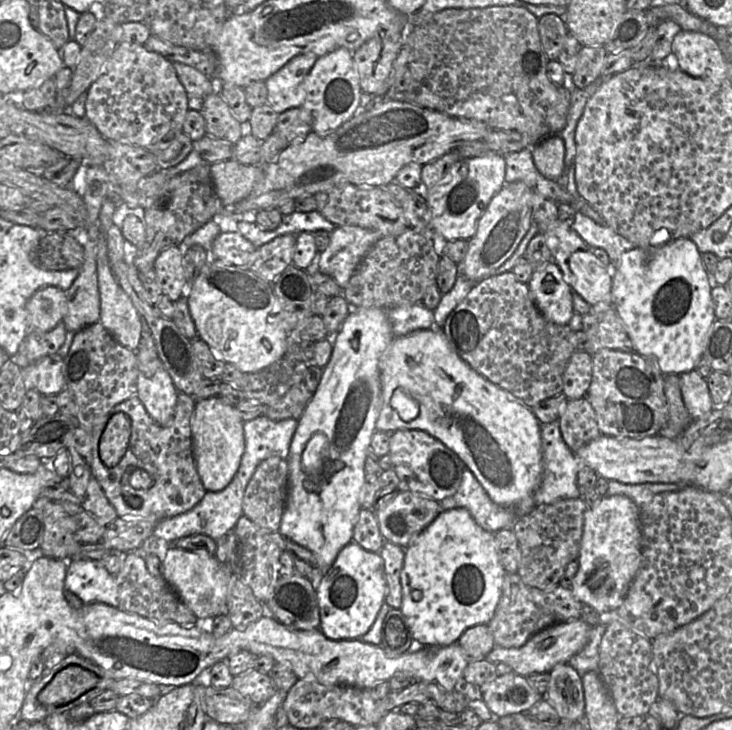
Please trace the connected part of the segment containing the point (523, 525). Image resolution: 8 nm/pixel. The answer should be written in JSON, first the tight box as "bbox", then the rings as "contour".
{"bbox":[512,497,588,591],"contour":[[[582,497],[561,499],[537,505],[529,513],[517,519],[512,527],[521,551],[516,573],[524,584],[544,591],[552,590],[563,582],[568,563],[579,557],[584,513],[587,509],[588,505]]]}

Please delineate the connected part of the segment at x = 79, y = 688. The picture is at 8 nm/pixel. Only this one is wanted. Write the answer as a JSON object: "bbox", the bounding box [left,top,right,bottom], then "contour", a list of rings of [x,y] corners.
{"bbox":[38,667,97,705],"contour":[[[68,667],[60,671],[39,693],[38,700],[45,705],[65,705],[94,687],[97,677],[82,667]]]}

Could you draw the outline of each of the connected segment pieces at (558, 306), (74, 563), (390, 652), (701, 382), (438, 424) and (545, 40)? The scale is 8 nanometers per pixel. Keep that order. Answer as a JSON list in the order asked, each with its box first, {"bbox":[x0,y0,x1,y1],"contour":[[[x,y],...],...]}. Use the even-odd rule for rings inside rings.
[{"bbox":[527,261,574,325],"contour":[[[554,261],[534,270],[527,283],[531,297],[543,316],[558,325],[568,325],[574,314],[573,291]]]},{"bbox":[64,560,119,608],"contour":[[[69,560],[64,587],[77,595],[84,604],[101,602],[119,608],[116,577],[99,560]]]},{"bbox":[380,609,421,657],"contour":[[[391,609],[384,621],[380,647],[389,657],[397,657],[421,648],[421,644],[414,643],[410,626],[400,609]]]},{"bbox":[679,370,714,420],"contour":[[[695,370],[679,377],[683,403],[692,420],[704,418],[714,409],[706,379]]]},{"bbox":[376,328,543,508],"contour":[[[440,328],[418,330],[393,339],[381,359],[381,398],[382,406],[376,421],[376,431],[392,433],[397,430],[422,430],[427,432],[451,449],[463,461],[485,489],[490,499],[500,506],[517,508],[525,500],[533,498],[534,492],[540,486],[543,475],[541,425],[539,421],[530,408],[514,399],[505,390],[486,379],[462,360],[451,348]]]},{"bbox":[538,14,569,60],"contour":[[[547,14],[538,21],[543,50],[548,59],[557,60],[569,30],[561,16]]]}]

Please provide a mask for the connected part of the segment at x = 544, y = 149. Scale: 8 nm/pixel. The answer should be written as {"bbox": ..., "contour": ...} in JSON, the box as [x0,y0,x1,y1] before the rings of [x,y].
{"bbox":[532,135,565,180],"contour":[[[559,135],[549,136],[532,148],[533,161],[547,179],[558,180],[565,171],[565,144]]]}

